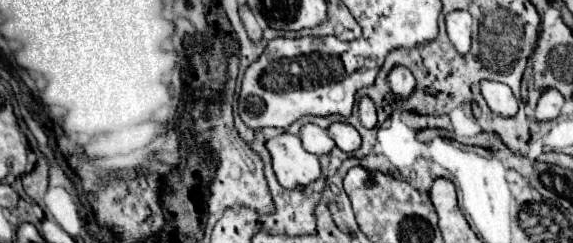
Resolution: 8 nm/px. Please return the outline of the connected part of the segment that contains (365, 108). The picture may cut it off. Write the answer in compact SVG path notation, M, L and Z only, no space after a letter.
M363 96L361 102L359 102L359 118L361 118L361 124L365 128L375 128L377 126L377 112L375 112L375 104L371 102L371 98Z

